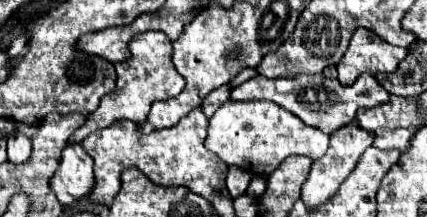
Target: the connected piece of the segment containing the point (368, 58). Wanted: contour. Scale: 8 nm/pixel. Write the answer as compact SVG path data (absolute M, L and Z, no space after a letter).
M357 28L345 56L337 64L339 82L343 82L345 86L353 84L355 78L363 72L395 72L405 54L407 48L393 46L389 42L383 42L381 38L371 40L371 30Z

